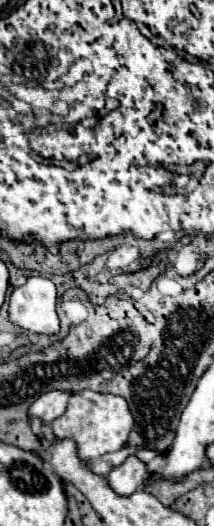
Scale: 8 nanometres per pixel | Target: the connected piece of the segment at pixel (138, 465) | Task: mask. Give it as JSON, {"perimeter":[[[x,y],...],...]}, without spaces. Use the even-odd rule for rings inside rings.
{"perimeter":[[[129,455],[119,467],[111,469],[111,473],[107,475],[109,485],[119,493],[119,495],[131,495],[133,491],[141,489],[145,483],[145,473],[147,467],[141,459],[137,459],[135,455]]]}

